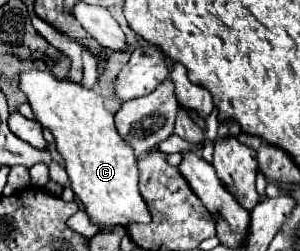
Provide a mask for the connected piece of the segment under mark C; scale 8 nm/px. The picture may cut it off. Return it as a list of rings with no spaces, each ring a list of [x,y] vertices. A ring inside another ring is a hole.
[[[49,71],[23,73],[21,91],[37,121],[53,133],[57,151],[65,161],[69,187],[83,203],[91,223],[95,223],[99,231],[113,231],[129,223],[151,221],[149,207],[137,189],[137,159],[133,149],[119,137],[113,113],[105,109],[103,97],[79,83],[55,79]]]

